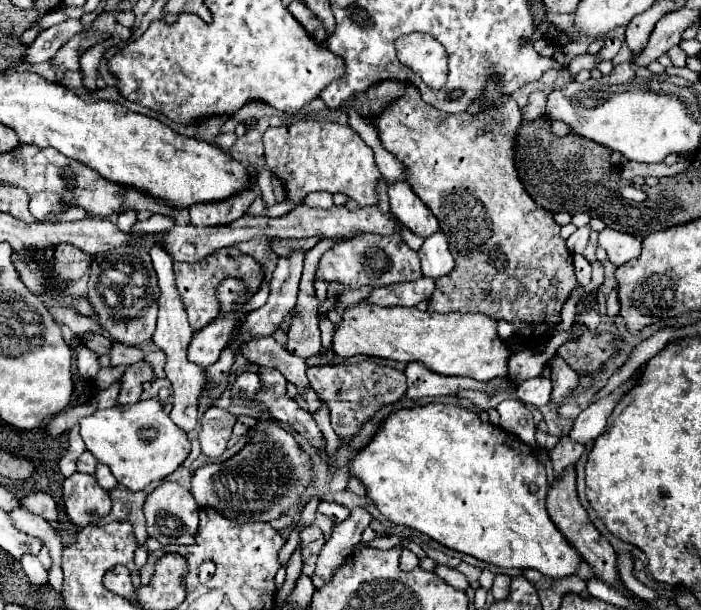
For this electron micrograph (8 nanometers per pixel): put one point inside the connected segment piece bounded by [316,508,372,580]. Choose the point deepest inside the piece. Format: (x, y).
(346, 534)

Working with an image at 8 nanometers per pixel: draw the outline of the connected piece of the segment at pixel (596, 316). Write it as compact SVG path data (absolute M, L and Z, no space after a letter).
M593 310L589 313L583 313L580 316L578 315L575 323L578 326L586 326L590 330L594 331L598 327L600 320L601 315L597 311Z

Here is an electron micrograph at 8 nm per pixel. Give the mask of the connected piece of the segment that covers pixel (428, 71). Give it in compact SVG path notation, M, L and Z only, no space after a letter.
M410 34L395 44L397 58L414 70L430 88L442 88L446 82L446 50L428 34Z

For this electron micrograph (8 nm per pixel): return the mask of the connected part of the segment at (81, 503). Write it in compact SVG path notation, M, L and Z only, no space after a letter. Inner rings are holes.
M76 472L62 484L62 500L72 524L88 526L94 518L110 514L112 502L106 490L102 490L94 476Z

